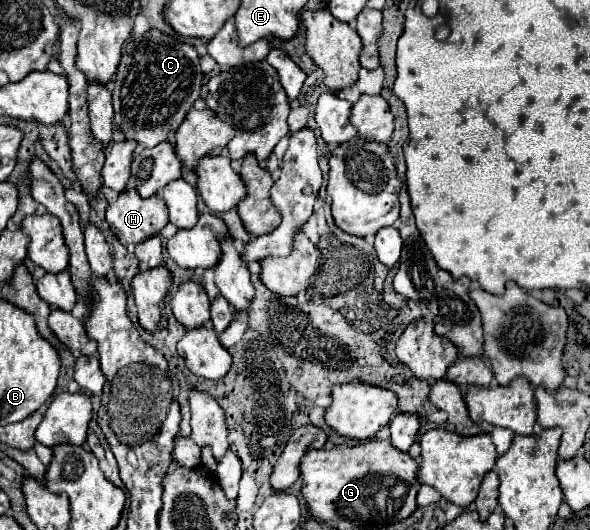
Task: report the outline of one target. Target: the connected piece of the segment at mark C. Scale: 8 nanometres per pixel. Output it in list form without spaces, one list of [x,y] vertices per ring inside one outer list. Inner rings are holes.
[[[158,29],[146,31],[136,41],[136,47],[126,47],[122,53],[116,81],[114,81],[114,91],[112,91],[114,127],[122,129],[126,139],[134,139],[144,147],[154,147],[156,143],[164,141],[172,131],[176,131],[180,127],[180,123],[186,119],[194,101],[200,99],[202,79],[204,79],[204,75],[202,75],[202,69],[198,63],[198,53],[196,53],[194,45],[182,43],[180,39],[174,39]]]

